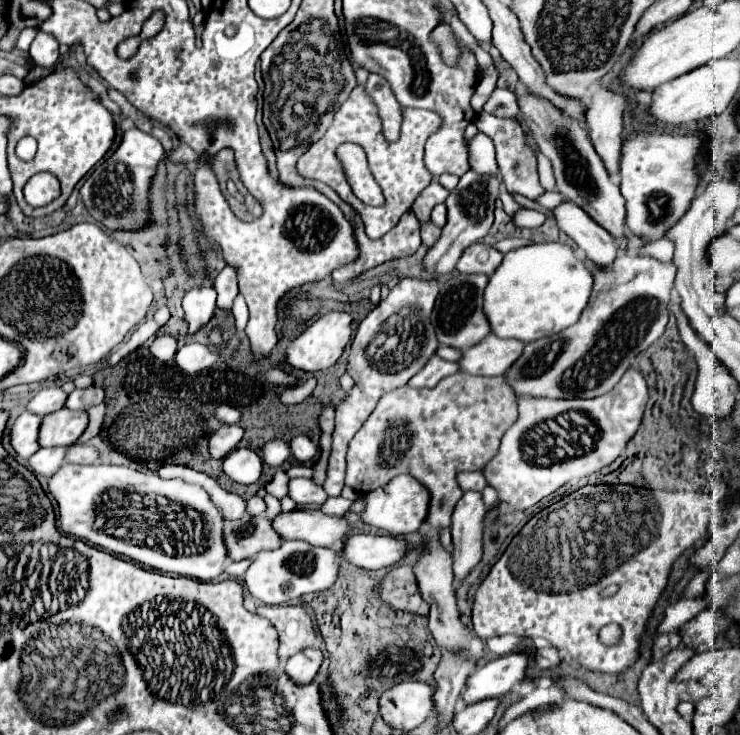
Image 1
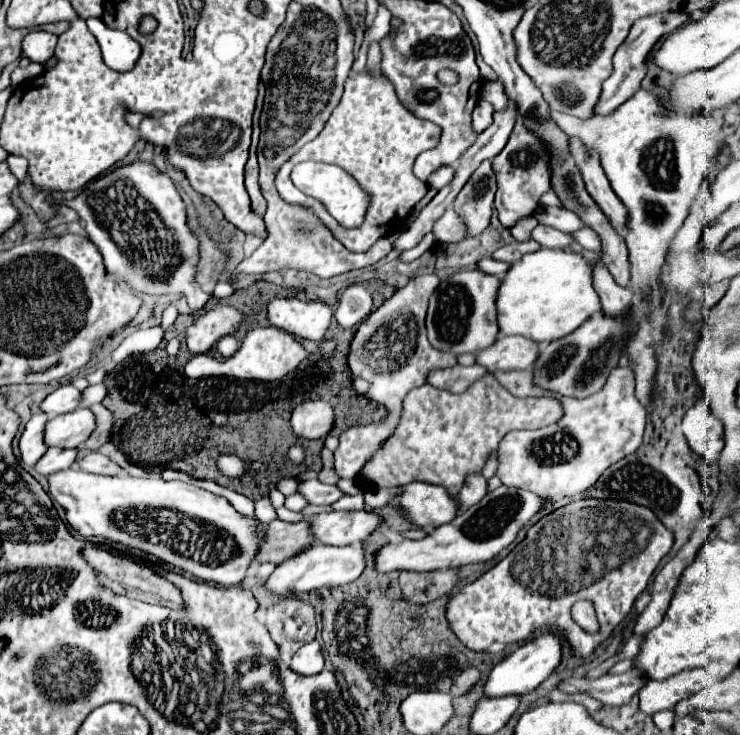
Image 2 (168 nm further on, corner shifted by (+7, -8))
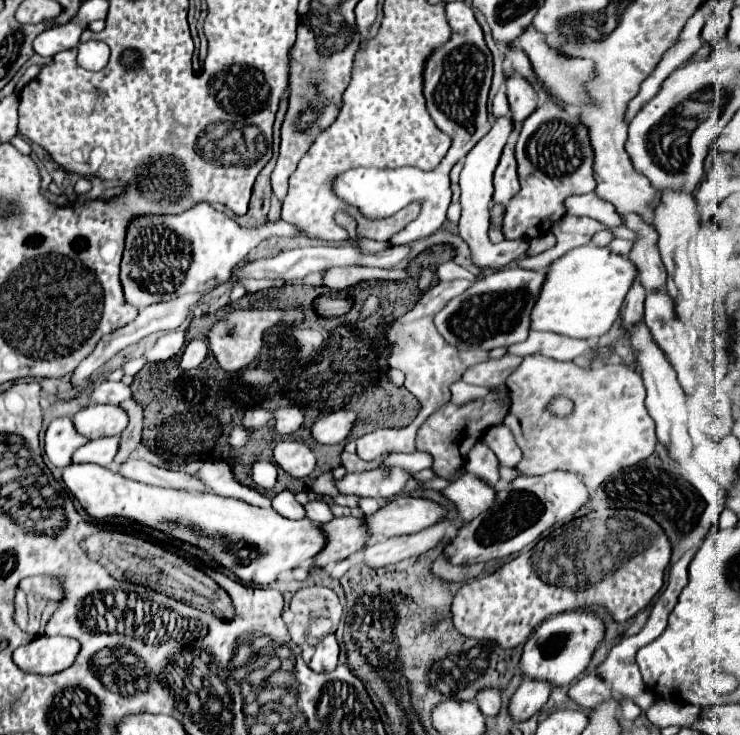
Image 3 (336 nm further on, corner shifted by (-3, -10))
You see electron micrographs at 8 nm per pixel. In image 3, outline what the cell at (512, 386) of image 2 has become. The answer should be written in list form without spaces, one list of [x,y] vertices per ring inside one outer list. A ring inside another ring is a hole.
[[[527,356],[523,366],[519,366],[519,370],[515,370],[507,380],[507,388],[511,390],[513,402],[503,422],[511,428],[517,444],[523,450],[519,470],[527,476],[541,476],[551,470],[577,470],[583,474],[587,488],[595,492],[595,488],[607,476],[649,458],[657,446],[655,424],[651,422],[651,416],[645,408],[643,378],[625,364],[607,364],[595,370],[583,370],[573,362],[559,362],[547,356]],[[555,396],[569,398],[575,410],[569,416],[557,418],[547,408]]]

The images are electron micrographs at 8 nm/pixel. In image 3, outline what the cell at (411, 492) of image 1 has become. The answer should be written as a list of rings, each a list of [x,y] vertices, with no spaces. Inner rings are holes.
[[[465,474],[455,480],[449,488],[445,488],[443,496],[447,496],[455,504],[459,518],[469,522],[493,506],[497,490],[487,480],[475,474]]]

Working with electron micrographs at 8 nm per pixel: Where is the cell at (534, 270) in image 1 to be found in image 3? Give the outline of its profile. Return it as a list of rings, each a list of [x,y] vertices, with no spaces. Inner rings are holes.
[[[593,244],[575,248],[549,266],[543,294],[539,296],[539,302],[531,312],[531,328],[559,328],[551,332],[571,338],[597,340],[611,330],[613,322],[619,316],[619,308],[637,278],[637,266],[627,256],[611,252],[611,248],[599,248]]]

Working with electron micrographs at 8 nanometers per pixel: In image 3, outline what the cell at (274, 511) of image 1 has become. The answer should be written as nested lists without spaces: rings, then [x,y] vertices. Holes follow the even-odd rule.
[[[309,502],[305,506],[305,510],[307,510],[307,518],[311,518],[311,520],[315,520],[319,524],[325,524],[325,522],[329,522],[333,518],[331,508],[327,504],[323,504],[323,502]]]

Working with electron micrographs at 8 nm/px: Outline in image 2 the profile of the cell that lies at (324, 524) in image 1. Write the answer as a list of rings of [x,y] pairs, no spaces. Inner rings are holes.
[[[357,510],[357,512],[323,512],[307,518],[313,538],[327,546],[349,546],[365,540],[377,526],[379,516]]]

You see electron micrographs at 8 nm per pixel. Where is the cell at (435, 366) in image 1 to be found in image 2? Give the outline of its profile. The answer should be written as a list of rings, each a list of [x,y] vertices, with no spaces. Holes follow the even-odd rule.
[[[473,364],[473,366],[451,366],[451,368],[441,368],[441,370],[433,370],[427,374],[427,384],[441,388],[441,390],[449,390],[449,392],[465,392],[465,388],[469,388],[469,384],[473,384],[473,380],[479,380],[485,374],[485,368]]]

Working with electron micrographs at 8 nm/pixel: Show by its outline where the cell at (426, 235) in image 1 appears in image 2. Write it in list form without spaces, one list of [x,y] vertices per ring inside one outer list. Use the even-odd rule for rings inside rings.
[[[483,258],[477,262],[475,266],[477,270],[485,272],[485,274],[491,274],[491,276],[497,276],[497,278],[503,278],[505,272],[509,270],[509,264],[507,262],[499,262],[499,260],[493,260],[493,258]]]

